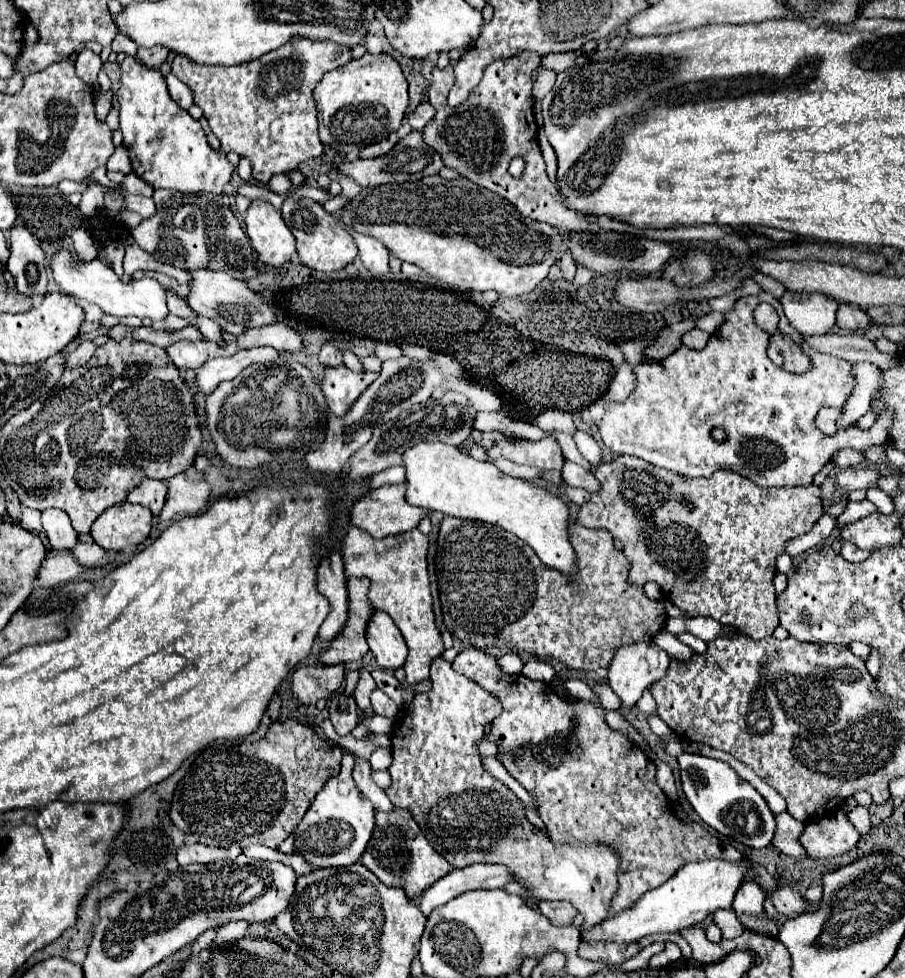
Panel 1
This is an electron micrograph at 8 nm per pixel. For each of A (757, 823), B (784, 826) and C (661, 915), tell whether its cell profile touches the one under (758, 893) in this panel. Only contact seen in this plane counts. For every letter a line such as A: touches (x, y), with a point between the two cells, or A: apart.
A: apart
B: apart
C: touches (737, 889)

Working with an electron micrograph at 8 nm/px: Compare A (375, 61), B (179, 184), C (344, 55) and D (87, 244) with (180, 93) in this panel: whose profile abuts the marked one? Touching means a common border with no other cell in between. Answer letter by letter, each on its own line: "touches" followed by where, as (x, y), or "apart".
A: apart
B: touches (173, 98)
C: touches (185, 84)
D: apart

